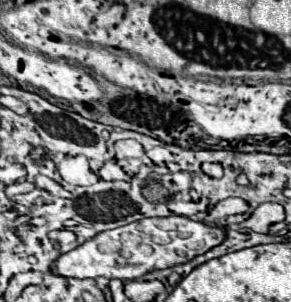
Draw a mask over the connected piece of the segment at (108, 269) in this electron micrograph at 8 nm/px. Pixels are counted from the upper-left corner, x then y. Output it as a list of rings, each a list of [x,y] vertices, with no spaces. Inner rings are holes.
[[[181,215],[169,217],[147,217],[111,231],[103,231],[69,253],[59,255],[51,271],[59,277],[107,277],[107,279],[137,279],[153,269],[165,269],[193,259],[219,245],[225,239],[221,227],[209,227],[201,221],[193,221]]]

